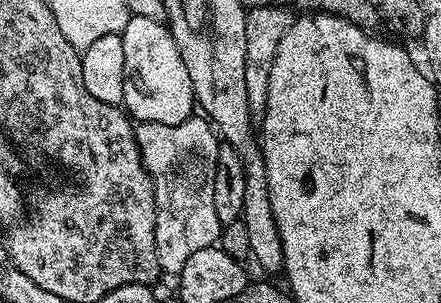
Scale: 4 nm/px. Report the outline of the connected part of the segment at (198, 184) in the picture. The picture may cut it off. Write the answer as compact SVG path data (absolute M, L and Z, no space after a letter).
M191 117L180 121L180 125L138 123L134 140L154 186L158 264L167 276L174 277L184 269L192 253L219 242L224 225L216 217L212 185L216 185L220 139L205 118Z

